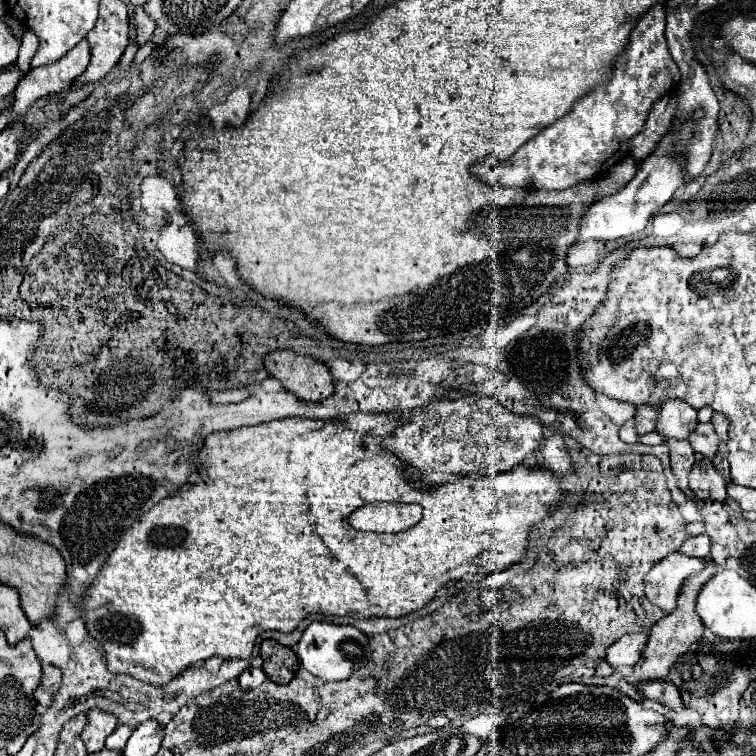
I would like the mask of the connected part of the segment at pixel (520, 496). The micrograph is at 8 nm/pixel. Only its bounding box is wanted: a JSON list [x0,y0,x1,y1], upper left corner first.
[81,412,571,684]

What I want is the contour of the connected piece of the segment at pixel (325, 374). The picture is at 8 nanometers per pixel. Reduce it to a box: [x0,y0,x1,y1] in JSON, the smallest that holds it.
[265,350,335,402]

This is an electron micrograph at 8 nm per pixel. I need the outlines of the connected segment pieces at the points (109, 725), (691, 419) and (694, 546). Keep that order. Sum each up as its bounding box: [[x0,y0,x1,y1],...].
[[81,708,117,752],[657,400,697,440],[679,534,711,558]]

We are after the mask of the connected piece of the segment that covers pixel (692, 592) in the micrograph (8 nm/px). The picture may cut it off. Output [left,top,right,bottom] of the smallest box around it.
[627,564,717,688]

